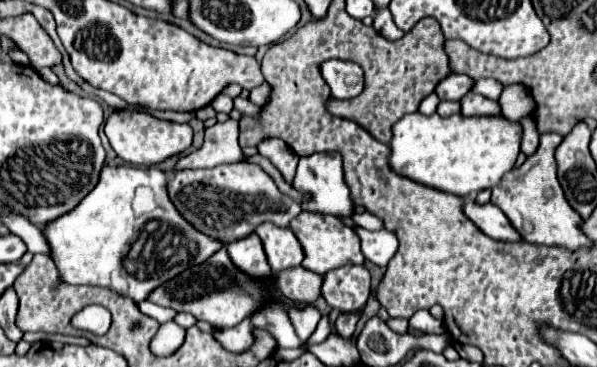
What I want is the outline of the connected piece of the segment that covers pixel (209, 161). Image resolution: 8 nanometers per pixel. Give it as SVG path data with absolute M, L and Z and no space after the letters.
M217 122L215 126L207 128L205 142L201 148L189 152L187 156L181 156L175 164L175 170L185 168L213 168L219 164L231 164L245 160L243 150L237 144L237 122Z

